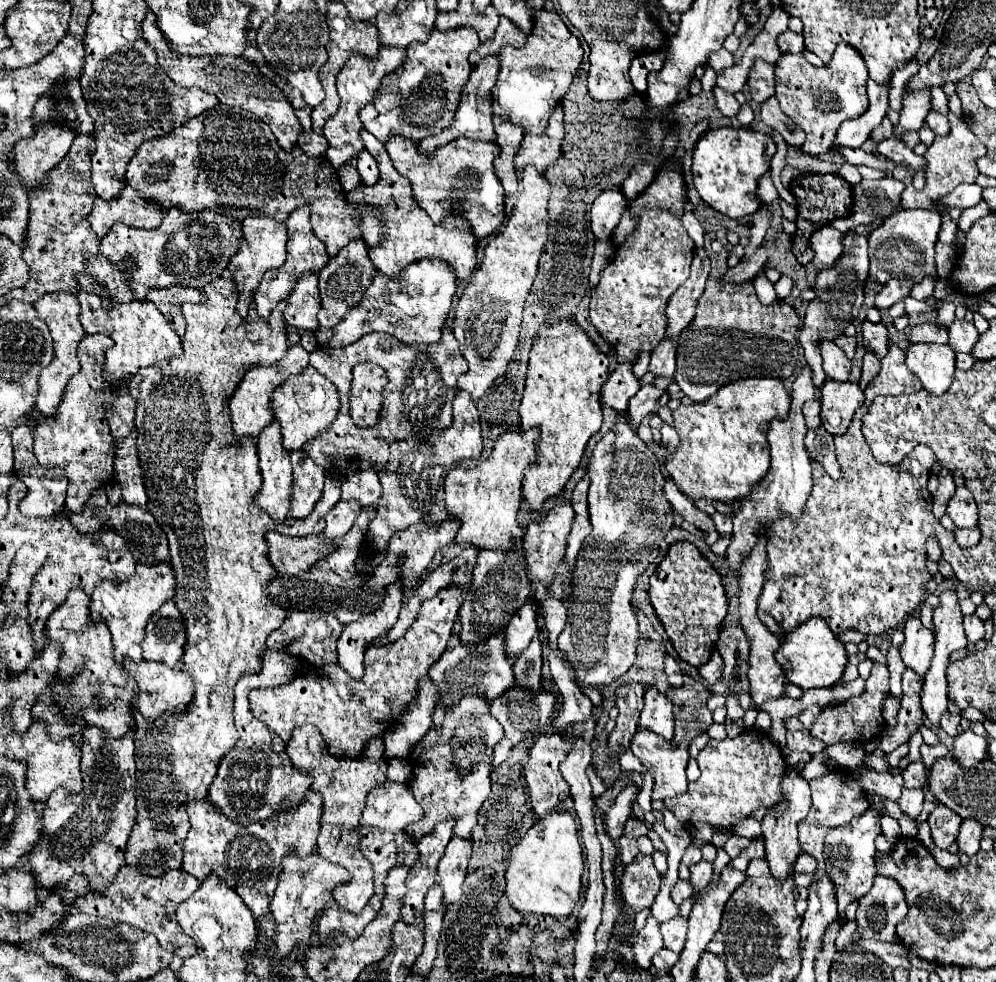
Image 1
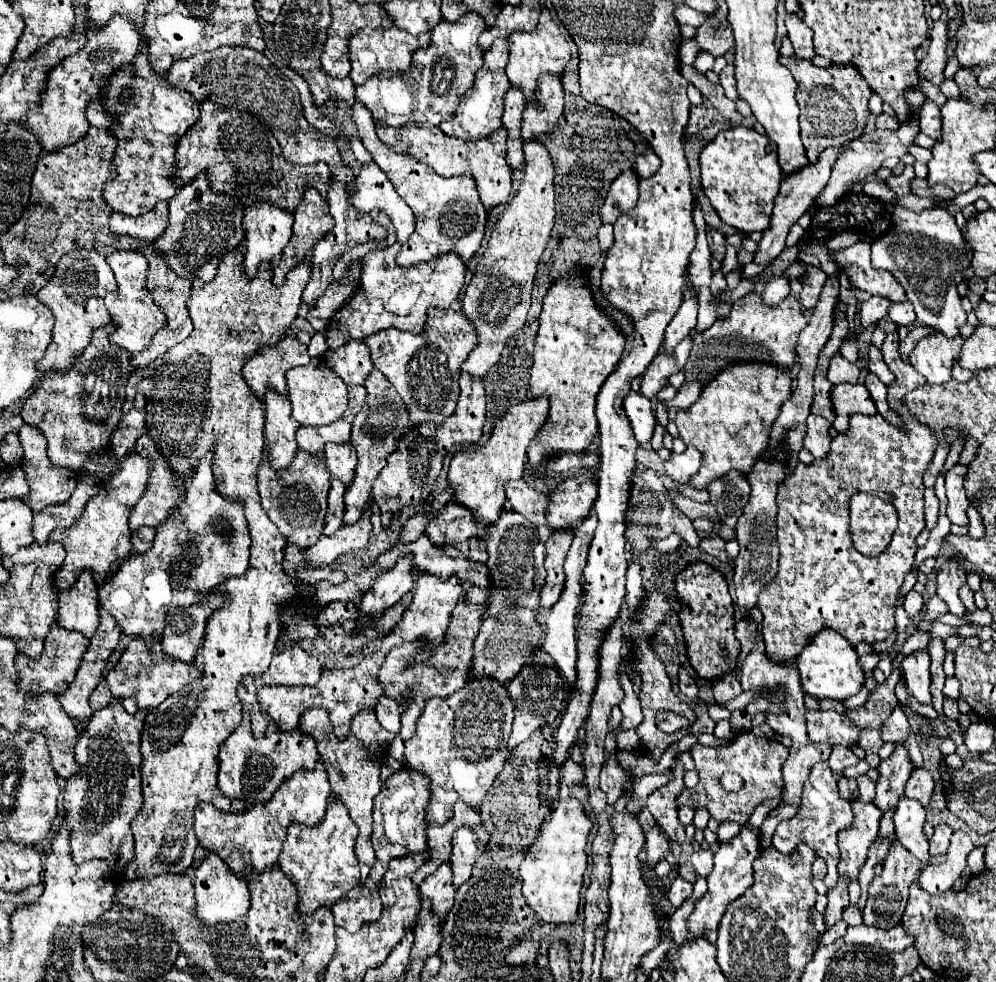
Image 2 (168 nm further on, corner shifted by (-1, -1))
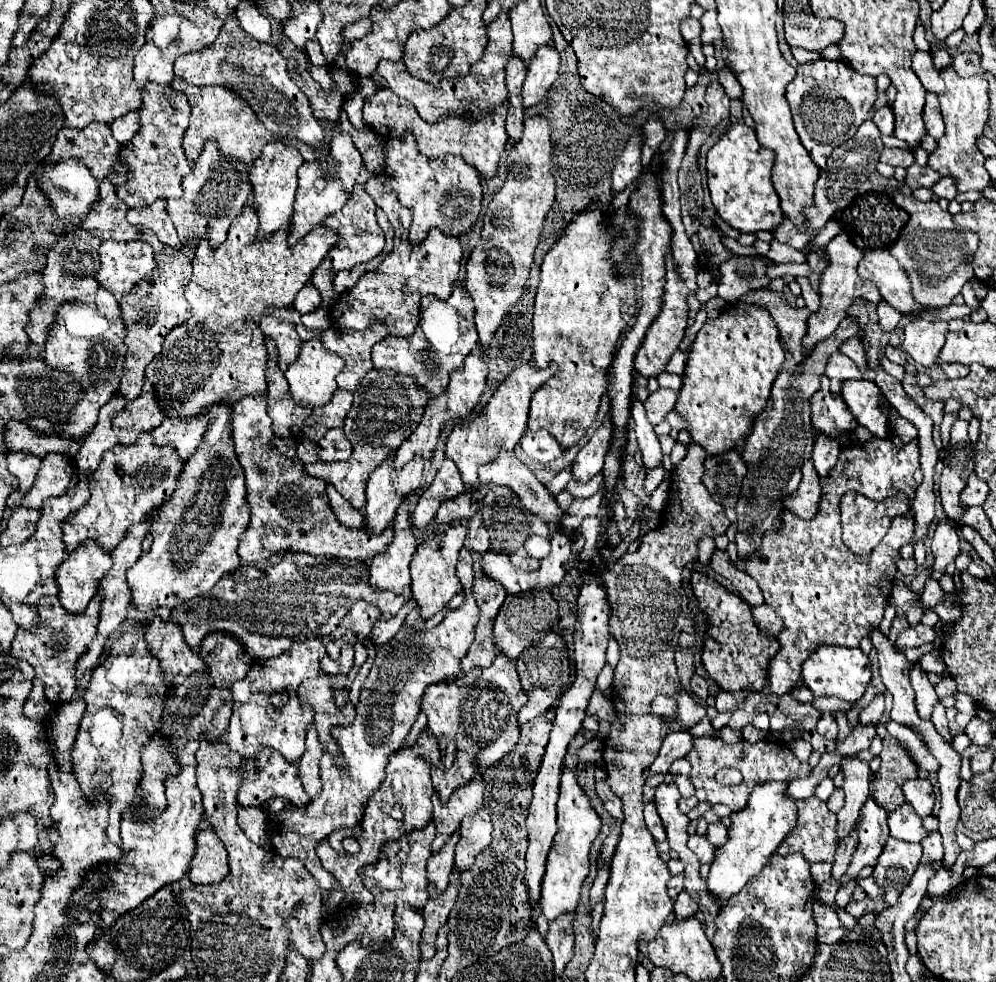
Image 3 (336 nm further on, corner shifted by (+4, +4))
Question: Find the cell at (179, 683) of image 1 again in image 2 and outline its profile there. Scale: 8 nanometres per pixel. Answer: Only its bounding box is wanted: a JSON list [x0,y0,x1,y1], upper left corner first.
[105,640,201,710]

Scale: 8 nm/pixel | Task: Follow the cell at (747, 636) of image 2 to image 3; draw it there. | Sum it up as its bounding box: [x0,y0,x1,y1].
[752,605,784,637]

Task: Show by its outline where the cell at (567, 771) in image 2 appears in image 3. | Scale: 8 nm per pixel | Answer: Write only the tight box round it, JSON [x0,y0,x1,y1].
[578,738,603,762]

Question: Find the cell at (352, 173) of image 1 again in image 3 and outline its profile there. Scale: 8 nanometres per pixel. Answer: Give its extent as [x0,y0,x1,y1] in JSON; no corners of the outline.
[330,175,462,337]

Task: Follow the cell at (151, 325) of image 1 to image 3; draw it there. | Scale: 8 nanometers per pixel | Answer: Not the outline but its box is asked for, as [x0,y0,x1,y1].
[96,241,156,299]

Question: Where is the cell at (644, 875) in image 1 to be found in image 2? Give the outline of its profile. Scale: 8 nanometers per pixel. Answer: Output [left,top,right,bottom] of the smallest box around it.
[645,828,667,870]

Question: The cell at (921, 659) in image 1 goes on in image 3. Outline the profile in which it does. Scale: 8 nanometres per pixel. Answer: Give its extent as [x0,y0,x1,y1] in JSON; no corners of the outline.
[910,665,938,721]

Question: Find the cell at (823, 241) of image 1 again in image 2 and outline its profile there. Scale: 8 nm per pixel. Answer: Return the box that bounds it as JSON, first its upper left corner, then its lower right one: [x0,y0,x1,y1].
[831,240,905,302]

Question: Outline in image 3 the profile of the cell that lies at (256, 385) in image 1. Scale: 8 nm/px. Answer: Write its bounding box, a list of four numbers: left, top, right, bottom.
[260,315,300,371]

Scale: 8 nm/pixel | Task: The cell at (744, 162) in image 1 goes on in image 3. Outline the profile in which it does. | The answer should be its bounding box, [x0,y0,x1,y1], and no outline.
[706,123,784,233]

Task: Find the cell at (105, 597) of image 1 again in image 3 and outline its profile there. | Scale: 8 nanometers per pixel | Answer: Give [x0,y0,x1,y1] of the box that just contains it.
[128,403,250,620]

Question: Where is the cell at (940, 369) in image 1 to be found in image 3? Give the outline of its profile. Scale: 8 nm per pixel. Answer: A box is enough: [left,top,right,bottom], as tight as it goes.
[902,317,948,367]

